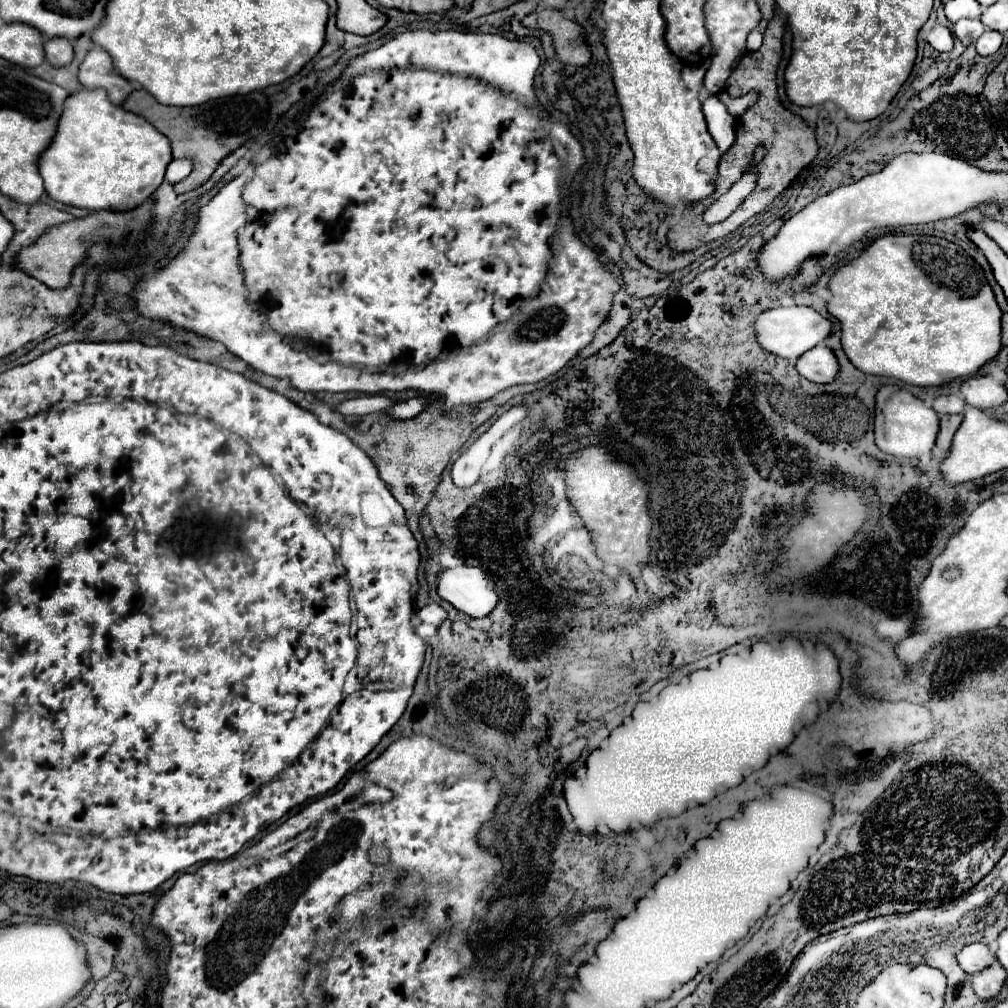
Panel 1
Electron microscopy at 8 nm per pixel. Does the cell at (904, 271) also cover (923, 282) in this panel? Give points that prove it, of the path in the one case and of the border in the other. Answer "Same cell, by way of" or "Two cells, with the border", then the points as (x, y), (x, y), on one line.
Same cell, by way of (916, 272)

